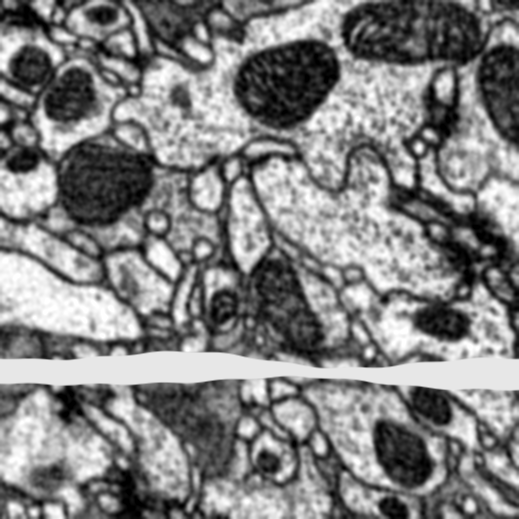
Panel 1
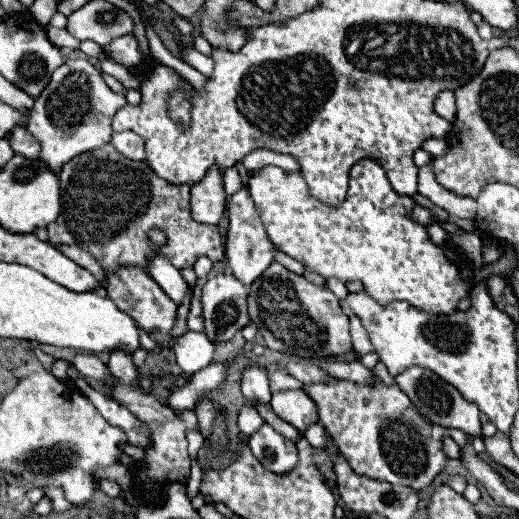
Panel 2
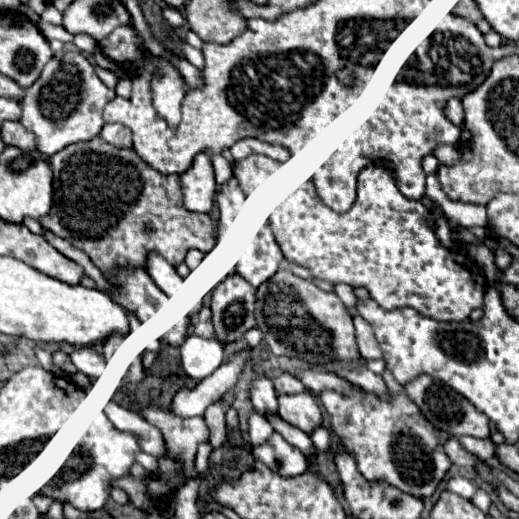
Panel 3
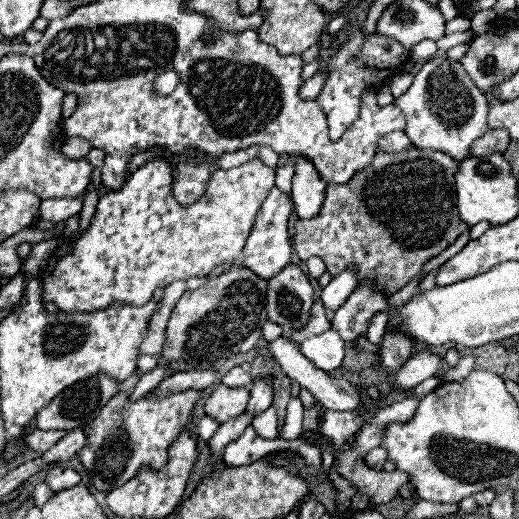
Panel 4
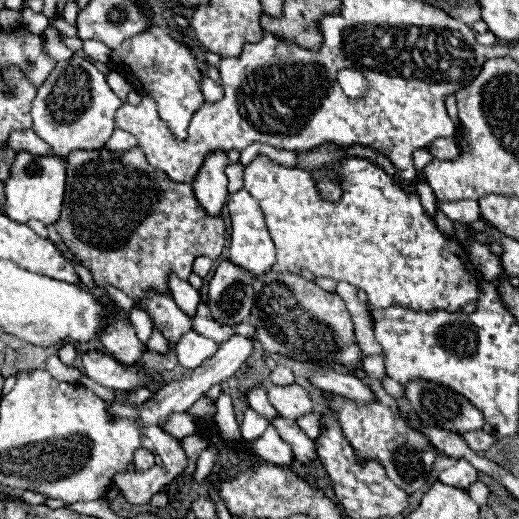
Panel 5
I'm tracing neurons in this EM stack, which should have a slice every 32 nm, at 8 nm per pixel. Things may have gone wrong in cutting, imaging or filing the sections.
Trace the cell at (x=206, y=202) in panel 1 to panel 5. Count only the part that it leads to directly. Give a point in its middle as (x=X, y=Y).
(x=211, y=185)

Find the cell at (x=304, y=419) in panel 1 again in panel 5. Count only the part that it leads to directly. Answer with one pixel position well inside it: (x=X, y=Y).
(x=291, y=401)

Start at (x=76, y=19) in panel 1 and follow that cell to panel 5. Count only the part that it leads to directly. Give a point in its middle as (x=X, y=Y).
(x=111, y=18)

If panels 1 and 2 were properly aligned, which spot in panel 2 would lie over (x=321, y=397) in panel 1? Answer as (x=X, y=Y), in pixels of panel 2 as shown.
(x=321, y=393)

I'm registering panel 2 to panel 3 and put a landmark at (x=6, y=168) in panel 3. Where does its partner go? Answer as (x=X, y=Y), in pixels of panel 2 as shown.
(x=15, y=176)

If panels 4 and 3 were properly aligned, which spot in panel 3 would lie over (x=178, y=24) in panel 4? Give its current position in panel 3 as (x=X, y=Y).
(x=333, y=18)

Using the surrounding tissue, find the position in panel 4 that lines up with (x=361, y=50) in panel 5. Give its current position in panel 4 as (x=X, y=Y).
(x=157, y=50)

